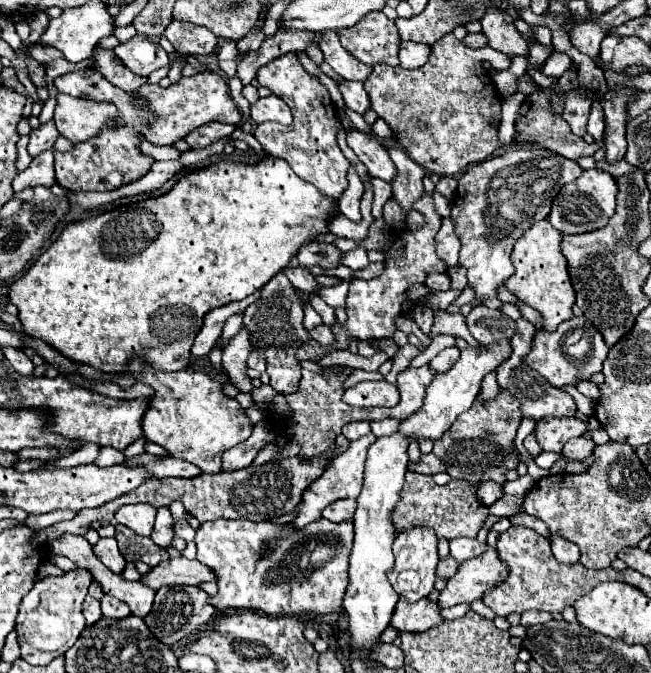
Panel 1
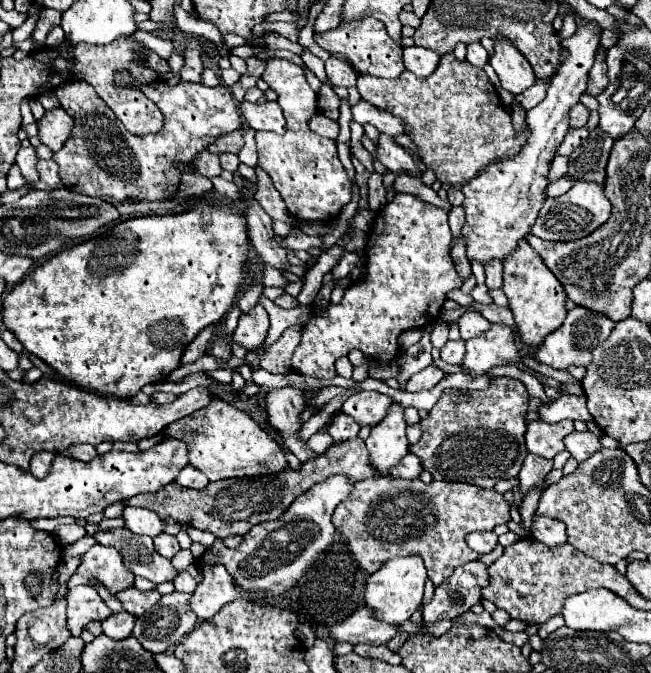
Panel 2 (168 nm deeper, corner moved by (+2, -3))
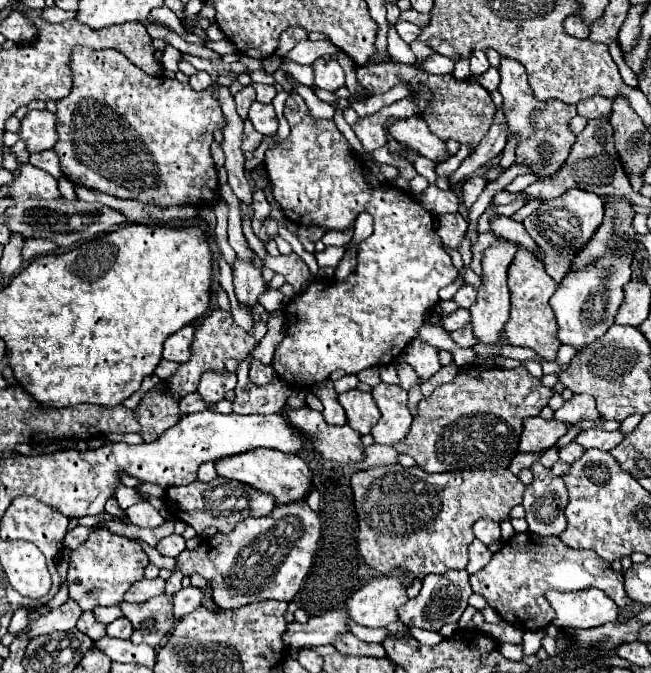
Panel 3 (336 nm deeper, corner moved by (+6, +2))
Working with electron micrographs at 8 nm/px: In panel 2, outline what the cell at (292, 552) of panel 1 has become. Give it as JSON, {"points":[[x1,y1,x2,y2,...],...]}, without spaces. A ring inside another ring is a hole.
{"points":[[220,565,214,571,202,571,204,577,198,583,196,591,192,593,188,605,196,613,200,621,216,615,220,607,224,607,228,601,234,599,246,599,248,593,236,589,232,585,232,577,228,577,228,571,224,571]]}

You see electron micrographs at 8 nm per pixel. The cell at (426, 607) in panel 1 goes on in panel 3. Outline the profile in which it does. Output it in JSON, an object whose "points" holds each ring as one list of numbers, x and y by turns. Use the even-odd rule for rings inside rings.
{"points":[[346,608,332,610,322,616,314,616,308,620,308,624,292,622,288,624,288,630,284,634,284,644,292,648,332,644,336,636,344,636,350,632,348,622,350,622,350,616]]}

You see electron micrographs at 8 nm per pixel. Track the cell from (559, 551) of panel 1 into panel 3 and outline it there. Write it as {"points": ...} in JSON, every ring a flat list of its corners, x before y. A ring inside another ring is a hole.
{"points":[[534,464,532,474,534,482,526,486,522,500,528,530,538,536,560,536,566,528,566,486,560,476,554,476,542,464]]}

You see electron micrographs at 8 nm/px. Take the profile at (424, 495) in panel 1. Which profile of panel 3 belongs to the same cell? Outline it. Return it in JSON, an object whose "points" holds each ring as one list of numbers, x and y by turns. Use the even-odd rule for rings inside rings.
{"points":[[400,464,380,466,356,472,350,478,354,510,358,518,358,548,364,562,376,572,384,574,392,568,406,568,410,572,408,584,414,578,422,578,426,574,444,574,450,568,466,568,468,564,468,546,474,540,472,524,478,518,488,518,494,522,502,522,510,518,512,506,522,502,524,484,514,476,508,468,502,472,482,472,482,470,462,470,462,472,444,472,444,474,428,474,422,468,404,468]]}

